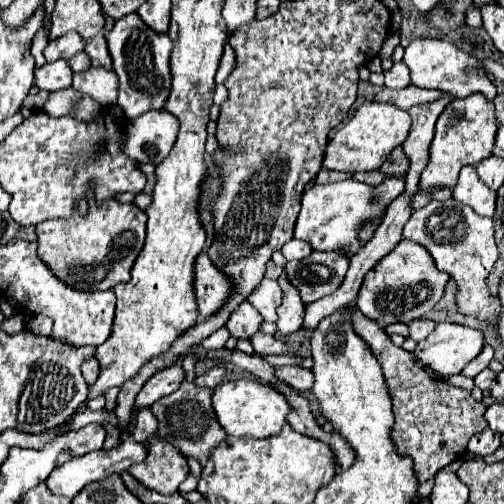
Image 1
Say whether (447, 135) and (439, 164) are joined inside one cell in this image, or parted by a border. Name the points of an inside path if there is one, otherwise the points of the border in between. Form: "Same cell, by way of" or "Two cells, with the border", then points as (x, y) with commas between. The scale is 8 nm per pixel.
Same cell, by way of (438, 148)

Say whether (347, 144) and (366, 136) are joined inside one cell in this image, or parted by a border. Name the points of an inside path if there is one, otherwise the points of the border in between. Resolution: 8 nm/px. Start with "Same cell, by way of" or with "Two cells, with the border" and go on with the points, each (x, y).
Same cell, by way of (359, 143)

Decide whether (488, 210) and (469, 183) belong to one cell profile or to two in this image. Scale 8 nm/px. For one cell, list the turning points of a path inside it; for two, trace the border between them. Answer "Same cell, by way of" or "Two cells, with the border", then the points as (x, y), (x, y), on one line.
Same cell, by way of (483, 208), (476, 188)

